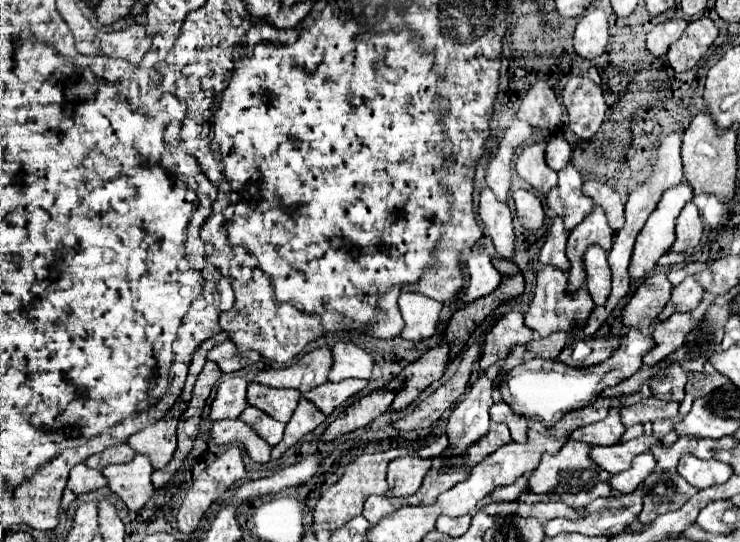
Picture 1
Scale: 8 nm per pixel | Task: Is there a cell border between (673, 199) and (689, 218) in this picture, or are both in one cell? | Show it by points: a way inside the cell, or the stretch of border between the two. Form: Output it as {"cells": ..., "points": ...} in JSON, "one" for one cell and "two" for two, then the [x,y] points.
{"cells":"two","points":[[670,251],[670,248],[676,241],[676,220],[684,206],[687,206],[689,201],[692,201]]}

